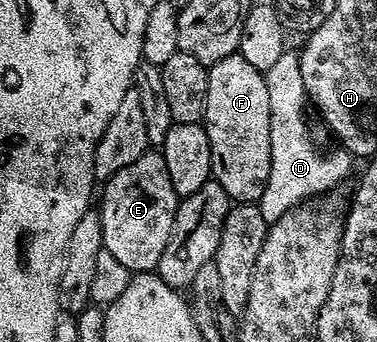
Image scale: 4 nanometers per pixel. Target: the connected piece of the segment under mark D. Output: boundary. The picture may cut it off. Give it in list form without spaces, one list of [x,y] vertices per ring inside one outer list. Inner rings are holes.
[[[288,49],[279,57],[275,63],[272,64],[272,69],[265,71],[266,84],[268,85],[268,113],[270,114],[270,168],[268,169],[268,181],[264,185],[264,193],[261,199],[258,200],[258,208],[260,213],[264,213],[267,224],[274,223],[280,217],[284,217],[284,213],[291,211],[293,207],[297,207],[307,201],[313,200],[315,197],[322,197],[325,191],[333,189],[337,183],[342,183],[350,175],[350,162],[352,162],[352,156],[349,151],[345,149],[337,149],[338,151],[330,151],[325,155],[320,148],[314,144],[314,139],[310,136],[310,127],[306,124],[306,107],[308,108],[308,100],[306,98],[306,90],[304,89],[304,77],[300,73],[300,61],[298,60],[298,51],[294,49]]]

